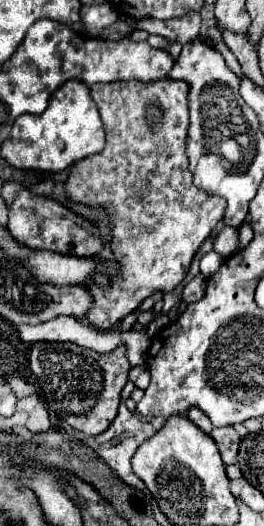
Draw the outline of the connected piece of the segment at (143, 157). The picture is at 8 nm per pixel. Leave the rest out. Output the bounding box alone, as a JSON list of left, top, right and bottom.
[65,80,225,330]

